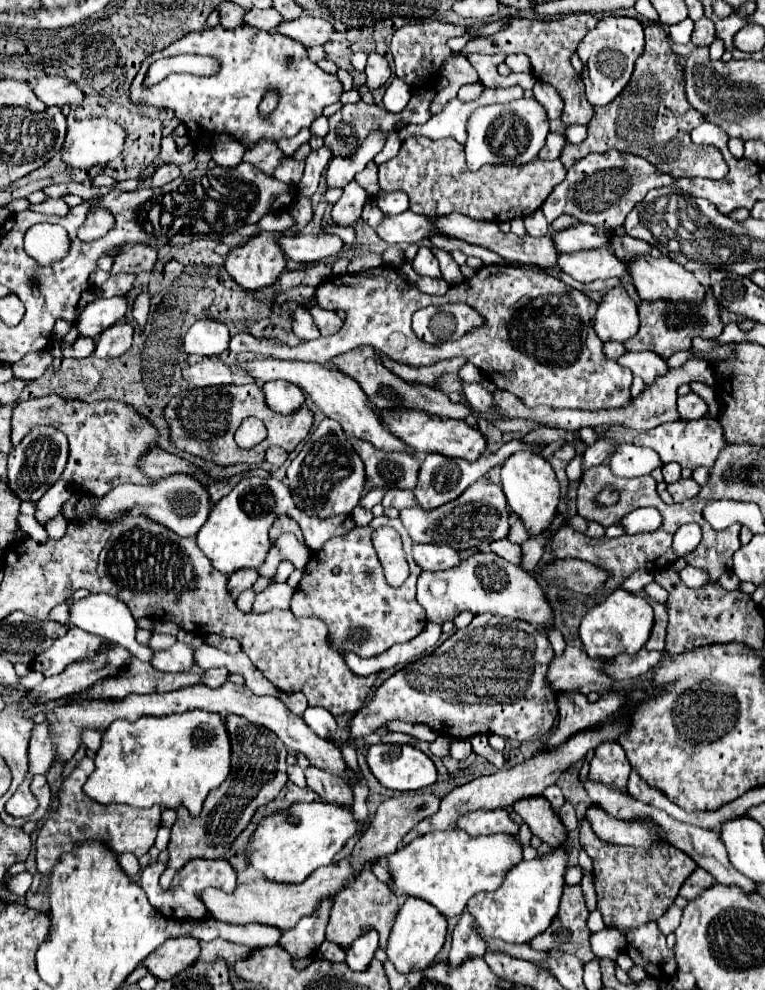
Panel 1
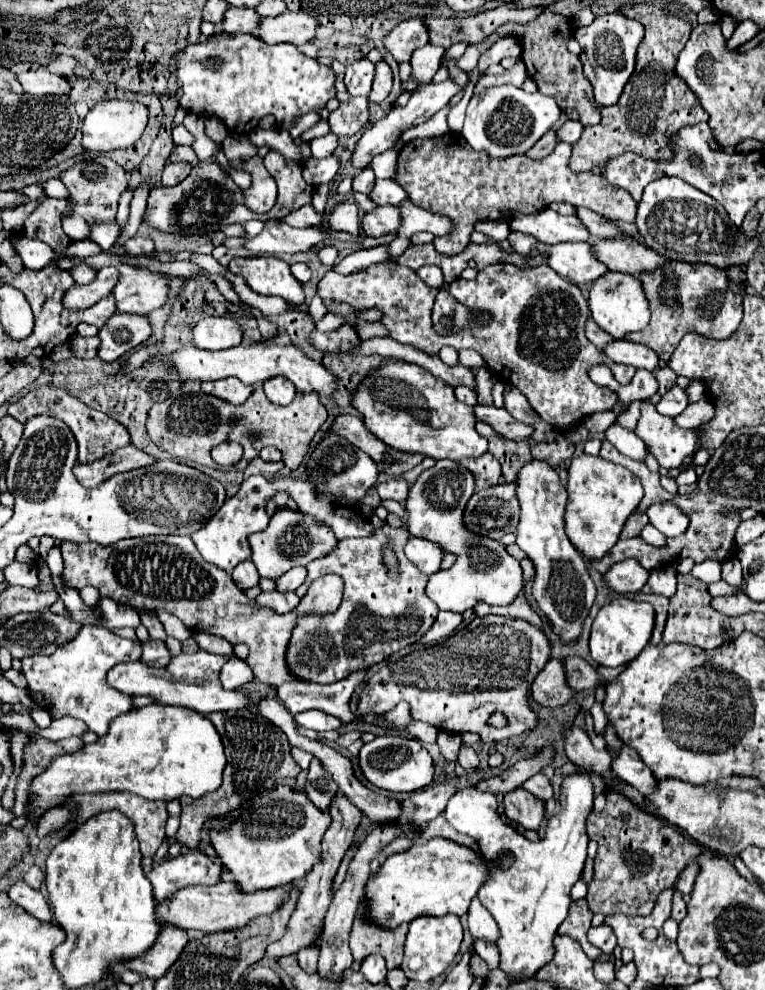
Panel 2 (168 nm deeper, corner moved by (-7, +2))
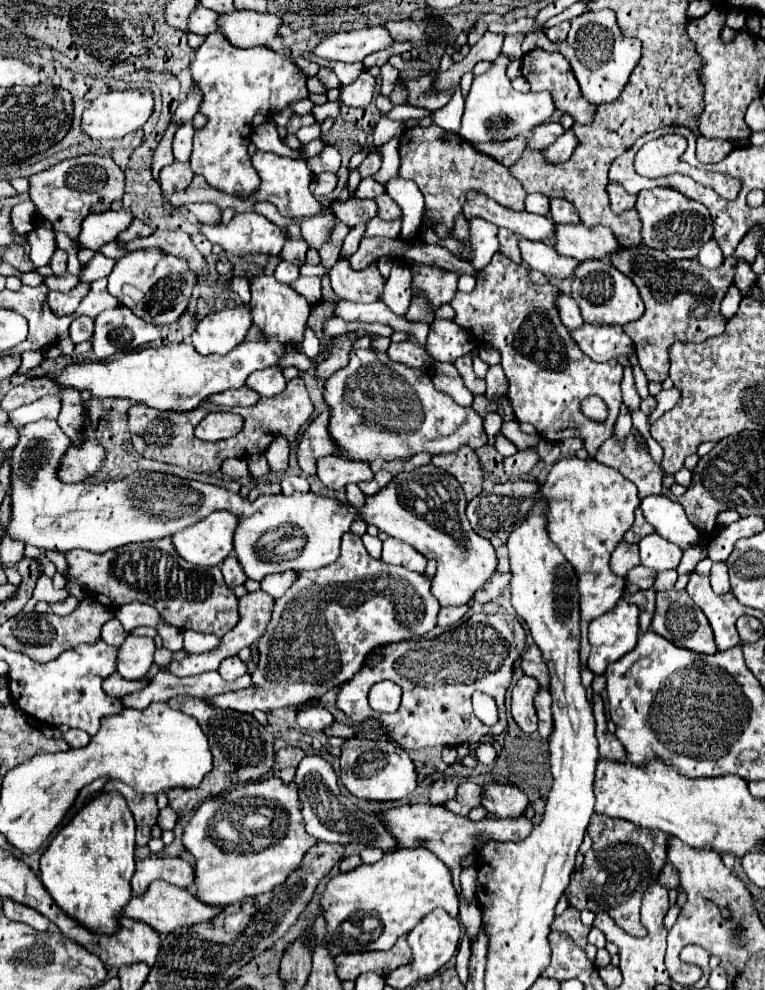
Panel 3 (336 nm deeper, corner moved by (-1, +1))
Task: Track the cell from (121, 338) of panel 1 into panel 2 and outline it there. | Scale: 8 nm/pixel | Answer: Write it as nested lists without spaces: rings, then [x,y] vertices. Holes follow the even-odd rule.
[[[113,314],[99,330],[99,358],[103,362],[115,362],[131,348],[143,344],[151,336],[151,324],[145,316],[137,314]]]

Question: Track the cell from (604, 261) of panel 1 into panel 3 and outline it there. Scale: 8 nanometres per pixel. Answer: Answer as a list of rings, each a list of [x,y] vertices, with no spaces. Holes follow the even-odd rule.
[[[521,239],[519,241],[521,247],[521,257],[523,261],[531,267],[541,271],[547,279],[567,279],[575,275],[575,269],[579,267],[579,261],[575,261],[573,257],[563,257],[559,253],[555,253],[553,243],[545,243],[545,241],[529,241],[529,239]]]

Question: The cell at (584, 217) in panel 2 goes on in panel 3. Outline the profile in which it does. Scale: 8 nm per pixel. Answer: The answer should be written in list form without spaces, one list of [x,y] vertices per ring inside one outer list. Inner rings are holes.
[[[551,199],[551,219],[555,223],[565,225],[579,225],[579,215],[575,213],[575,207],[565,199]]]

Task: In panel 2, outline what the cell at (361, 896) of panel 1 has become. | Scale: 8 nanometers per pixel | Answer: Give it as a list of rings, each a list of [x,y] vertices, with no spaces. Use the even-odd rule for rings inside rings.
[[[357,916],[351,930],[349,948],[357,964],[361,964],[371,954],[379,954],[385,958],[387,968],[393,970],[401,966],[405,936],[407,924],[401,924],[397,932],[381,932],[381,928],[369,928],[369,924],[365,924],[365,918]]]

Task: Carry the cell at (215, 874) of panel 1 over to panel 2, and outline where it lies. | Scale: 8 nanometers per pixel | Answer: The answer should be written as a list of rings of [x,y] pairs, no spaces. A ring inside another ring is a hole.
[[[191,850],[155,864],[145,876],[153,884],[153,898],[161,902],[165,896],[177,892],[177,888],[189,884],[217,884],[221,874],[219,864],[213,864],[203,852]]]

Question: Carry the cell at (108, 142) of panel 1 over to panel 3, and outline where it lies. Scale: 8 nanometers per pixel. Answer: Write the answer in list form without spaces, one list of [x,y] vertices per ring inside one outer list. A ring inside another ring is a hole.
[[[129,89],[129,91],[111,91],[95,101],[83,111],[81,119],[81,129],[85,135],[89,135],[93,141],[103,141],[103,139],[121,139],[137,129],[141,129],[149,115],[153,113],[153,95],[149,89]]]

